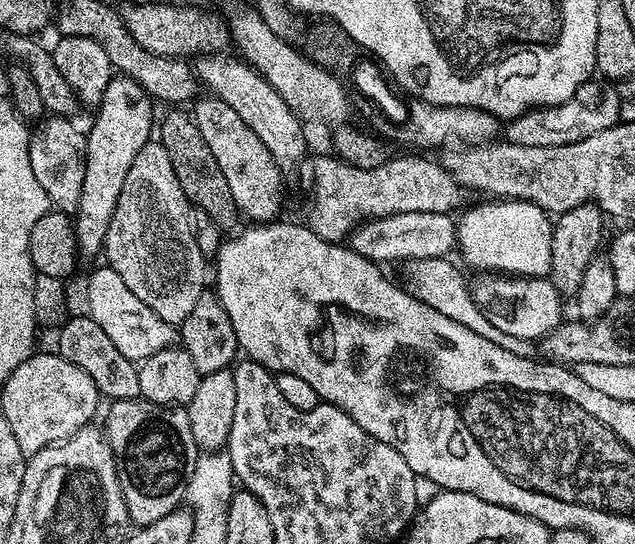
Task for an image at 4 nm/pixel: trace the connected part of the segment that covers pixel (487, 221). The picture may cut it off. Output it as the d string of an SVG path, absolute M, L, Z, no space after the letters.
M484 201L488 202L473 210L465 209L464 219L458 222L458 254L464 257L465 264L496 276L515 276L520 280L545 277L552 269L553 219L532 202Z

